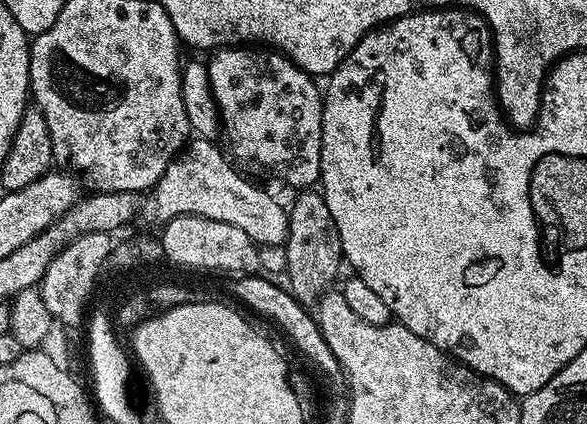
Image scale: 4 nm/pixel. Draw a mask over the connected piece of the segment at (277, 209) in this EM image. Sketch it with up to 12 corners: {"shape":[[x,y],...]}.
{"shape":[[192,138],[142,200],[162,225],[204,215],[282,248],[288,208]]}

